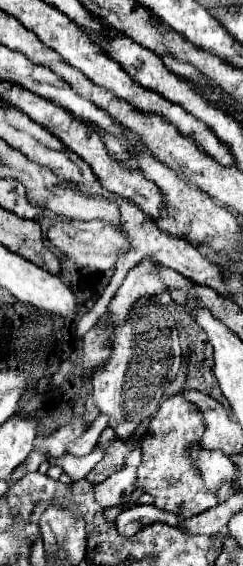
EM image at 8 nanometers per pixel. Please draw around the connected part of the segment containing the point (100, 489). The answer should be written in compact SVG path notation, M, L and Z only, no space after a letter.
M125 467L121 473L113 473L103 483L97 483L97 501L105 507L119 505L125 497L129 497L135 491L135 479L137 473L133 473L133 467Z

